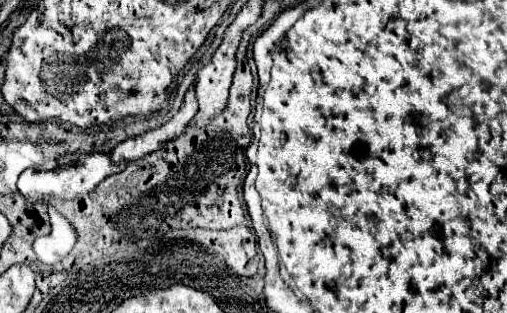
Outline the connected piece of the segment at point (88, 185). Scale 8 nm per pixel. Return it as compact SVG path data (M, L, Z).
M89 153L77 165L65 165L65 167L57 167L53 171L33 171L33 169L27 169L27 171L21 173L21 177L17 181L17 187L27 197L29 205L33 205L33 203L45 203L49 195L59 195L63 199L73 199L77 195L85 195L85 193L93 191L93 187L97 187L105 177L109 177L113 173L119 173L125 167L127 167L125 161L121 161L121 163L115 165L109 159L107 153Z

